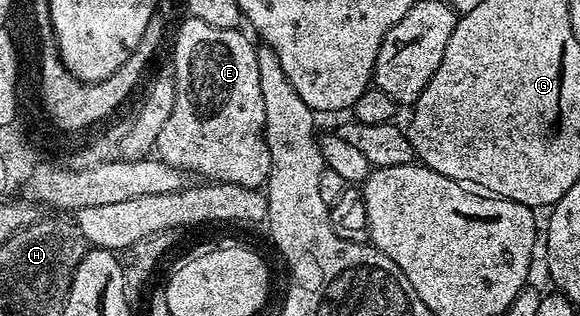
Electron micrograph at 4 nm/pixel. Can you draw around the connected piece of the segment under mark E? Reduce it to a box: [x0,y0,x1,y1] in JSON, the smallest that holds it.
[154,17,270,190]

